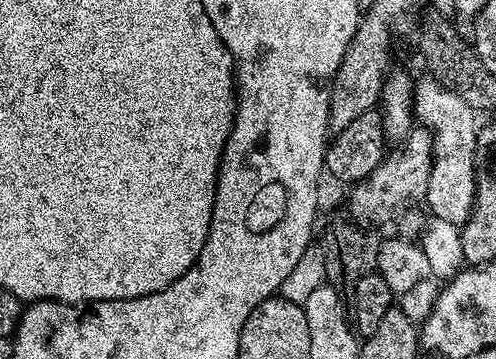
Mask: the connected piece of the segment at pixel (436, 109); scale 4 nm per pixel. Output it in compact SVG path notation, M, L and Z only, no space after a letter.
M430 75L413 85L413 113L419 116L420 126L427 126L434 134L434 161L429 175L428 193L425 205L428 210L435 206L435 201L443 201L447 193L455 193L459 189L459 181L467 185L467 189L475 189L477 184L477 168L475 169L475 149L480 148L480 126L475 126L476 110L472 109L461 95L447 89L442 83Z

